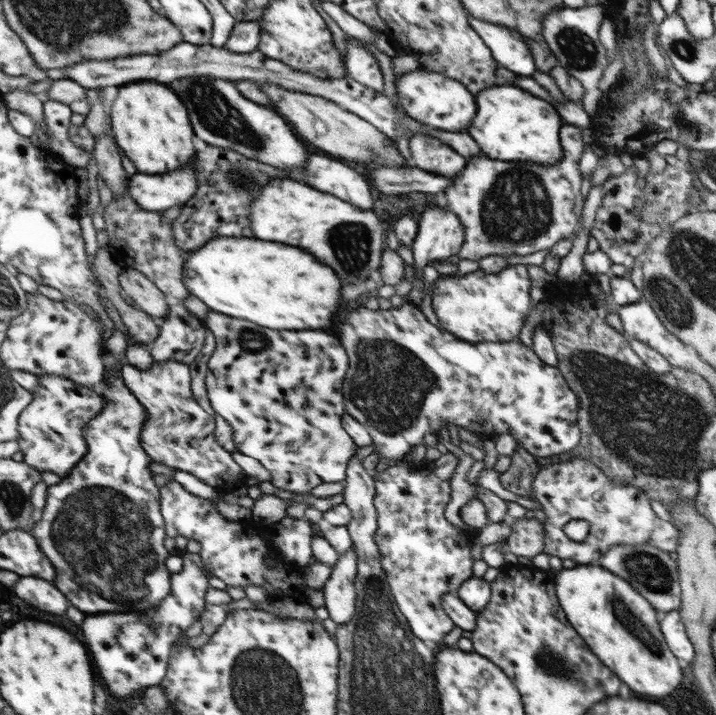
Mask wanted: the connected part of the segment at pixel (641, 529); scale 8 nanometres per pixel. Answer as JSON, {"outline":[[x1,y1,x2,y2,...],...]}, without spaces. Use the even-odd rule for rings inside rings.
{"outline":[[574,457,568,461,554,463,543,468,533,478,531,484,533,498,540,502,546,520,542,523,544,527,543,552,551,556,566,560,573,559,578,565,595,564,596,560,603,558,606,551,615,544,648,544,662,552,676,552,680,544,681,532,676,525,666,520,660,520,654,510,650,508,648,495,642,489,634,485,617,484,598,468,592,461,580,460]]}

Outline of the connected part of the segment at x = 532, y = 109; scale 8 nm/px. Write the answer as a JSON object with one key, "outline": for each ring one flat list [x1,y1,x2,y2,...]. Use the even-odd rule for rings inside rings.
{"outline":[[493,85,490,88,482,90,482,96,475,95,476,104,478,104,478,112,472,120,472,128,468,130,468,134,482,146,482,152,488,158,494,160,526,160,526,162,536,162,536,164,556,164,563,158,562,140,560,131,562,130,562,120,558,116,558,112,554,110,554,106,542,100,542,98,532,96,524,89,516,88,516,86]]}

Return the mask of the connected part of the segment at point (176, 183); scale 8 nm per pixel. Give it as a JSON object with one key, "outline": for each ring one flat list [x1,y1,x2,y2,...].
{"outline":[[185,164,177,171,167,172,163,175,135,173,128,177,128,192,142,209,152,212,166,211,173,206,183,205,192,199,199,186,195,164]]}

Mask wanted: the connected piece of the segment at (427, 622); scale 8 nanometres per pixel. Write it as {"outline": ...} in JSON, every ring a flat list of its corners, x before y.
{"outline":[[401,462,389,466,374,477,376,494,373,503,378,523,374,540,380,549,386,582,413,633,423,642,442,642,444,636,454,628,453,620,450,620,444,609,444,596,456,594,461,584,472,578,472,538,468,538,464,530,460,532,460,528,450,524,445,516,445,508,452,498,452,488,448,482,438,478,434,472,424,476,420,471]]}

